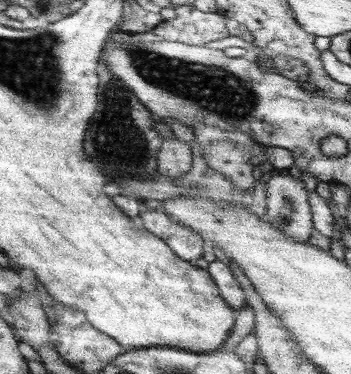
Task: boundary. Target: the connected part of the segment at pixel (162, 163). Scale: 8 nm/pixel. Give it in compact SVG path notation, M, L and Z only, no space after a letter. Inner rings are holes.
M177 138L162 139L162 147L157 151L157 172L164 176L171 176L172 178L180 178L191 171L193 163L195 146L187 145L179 142Z

